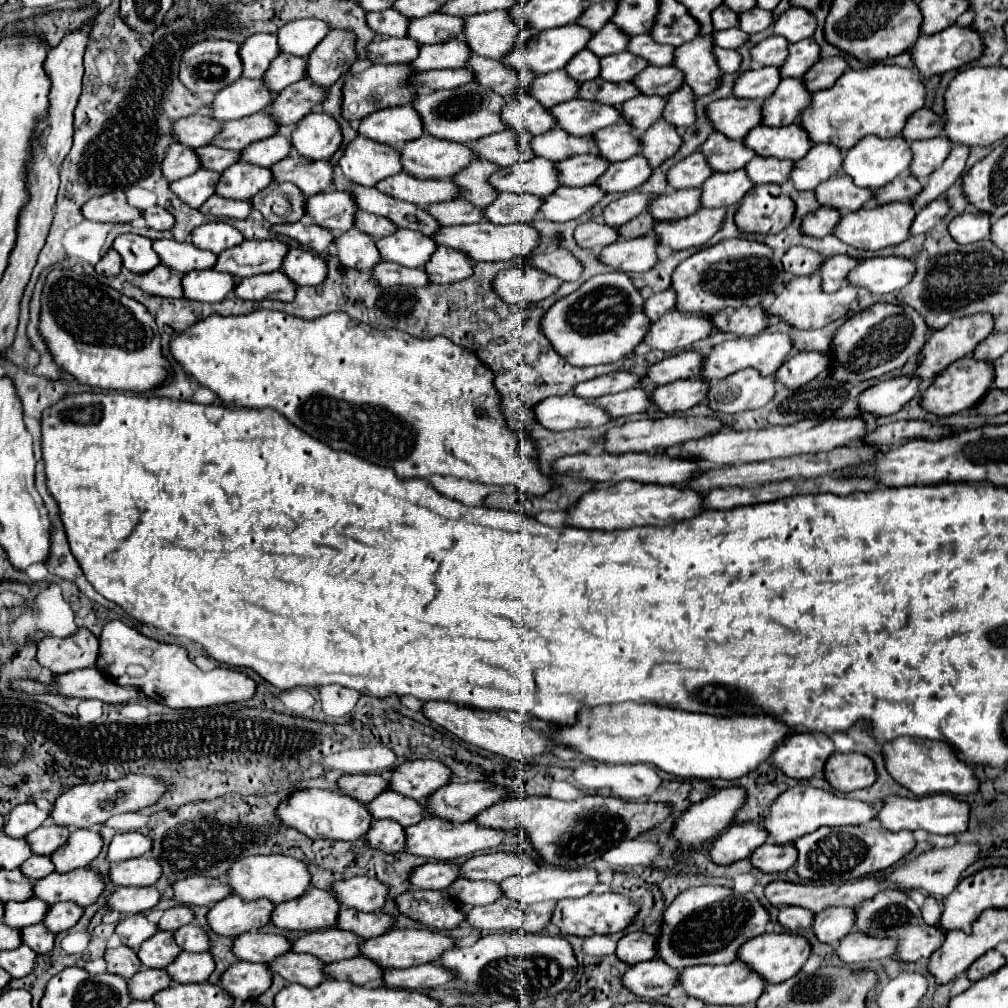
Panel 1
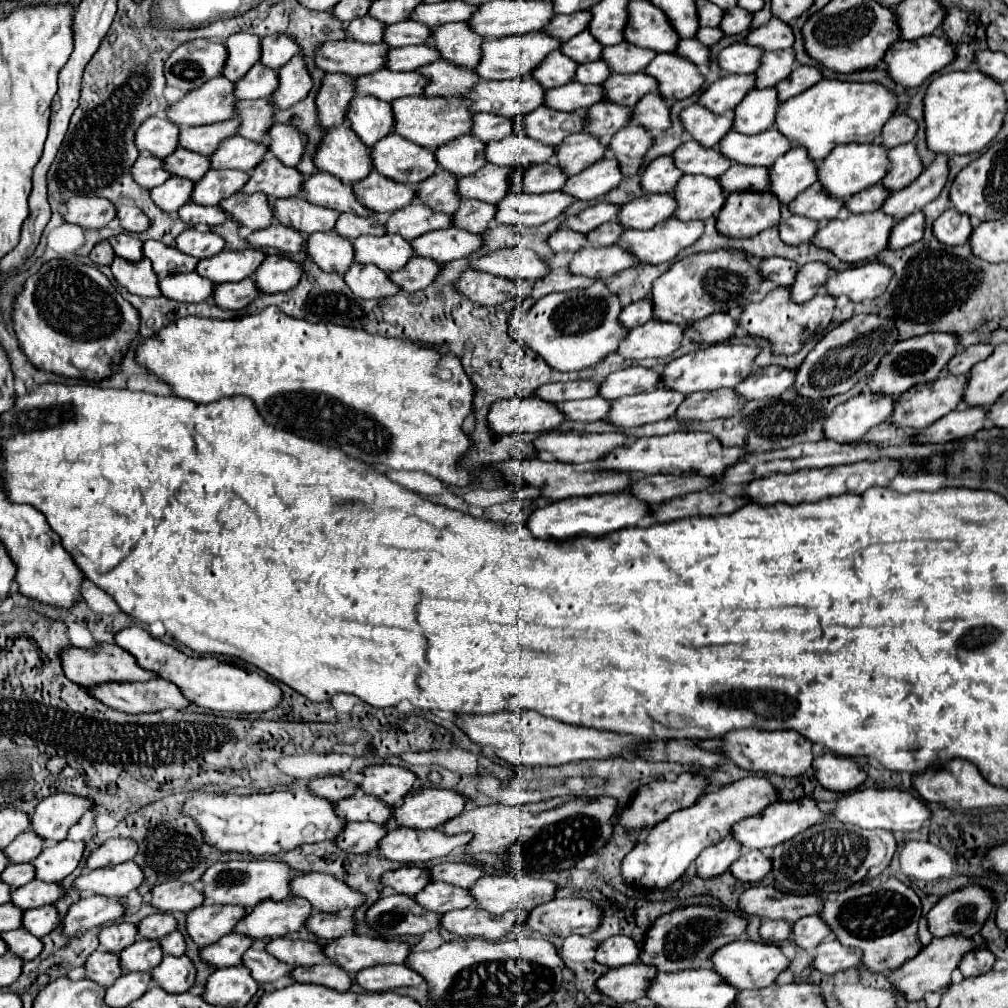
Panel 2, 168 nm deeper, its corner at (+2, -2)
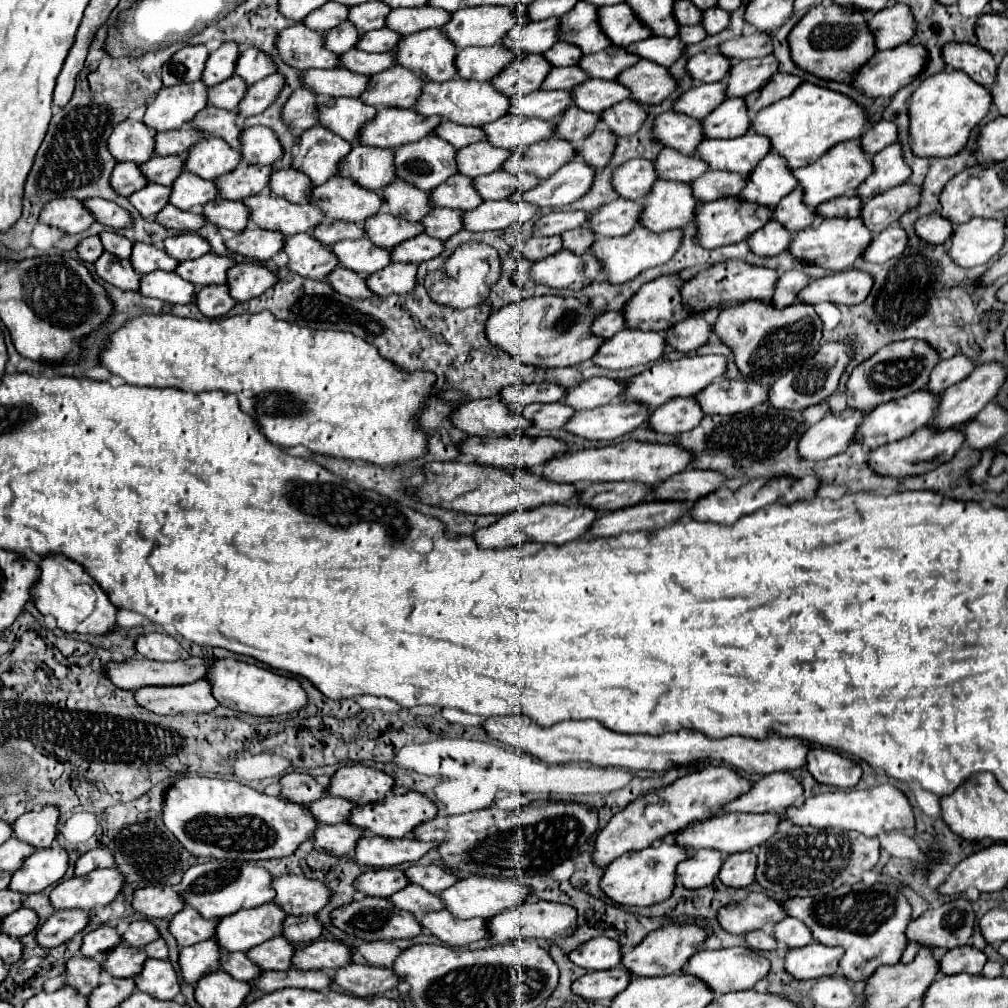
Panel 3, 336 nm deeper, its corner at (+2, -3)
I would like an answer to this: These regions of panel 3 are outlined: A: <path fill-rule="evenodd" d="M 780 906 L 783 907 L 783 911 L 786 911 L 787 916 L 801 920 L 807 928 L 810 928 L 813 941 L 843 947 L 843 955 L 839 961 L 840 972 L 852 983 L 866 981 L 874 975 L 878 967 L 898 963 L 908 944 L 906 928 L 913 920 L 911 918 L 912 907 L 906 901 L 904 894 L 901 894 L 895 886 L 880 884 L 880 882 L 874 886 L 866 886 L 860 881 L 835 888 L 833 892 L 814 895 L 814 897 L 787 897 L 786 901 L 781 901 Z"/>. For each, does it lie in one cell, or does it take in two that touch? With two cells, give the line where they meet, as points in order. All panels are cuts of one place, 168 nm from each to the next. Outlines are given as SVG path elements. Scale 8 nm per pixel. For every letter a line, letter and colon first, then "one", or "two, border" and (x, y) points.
A: one

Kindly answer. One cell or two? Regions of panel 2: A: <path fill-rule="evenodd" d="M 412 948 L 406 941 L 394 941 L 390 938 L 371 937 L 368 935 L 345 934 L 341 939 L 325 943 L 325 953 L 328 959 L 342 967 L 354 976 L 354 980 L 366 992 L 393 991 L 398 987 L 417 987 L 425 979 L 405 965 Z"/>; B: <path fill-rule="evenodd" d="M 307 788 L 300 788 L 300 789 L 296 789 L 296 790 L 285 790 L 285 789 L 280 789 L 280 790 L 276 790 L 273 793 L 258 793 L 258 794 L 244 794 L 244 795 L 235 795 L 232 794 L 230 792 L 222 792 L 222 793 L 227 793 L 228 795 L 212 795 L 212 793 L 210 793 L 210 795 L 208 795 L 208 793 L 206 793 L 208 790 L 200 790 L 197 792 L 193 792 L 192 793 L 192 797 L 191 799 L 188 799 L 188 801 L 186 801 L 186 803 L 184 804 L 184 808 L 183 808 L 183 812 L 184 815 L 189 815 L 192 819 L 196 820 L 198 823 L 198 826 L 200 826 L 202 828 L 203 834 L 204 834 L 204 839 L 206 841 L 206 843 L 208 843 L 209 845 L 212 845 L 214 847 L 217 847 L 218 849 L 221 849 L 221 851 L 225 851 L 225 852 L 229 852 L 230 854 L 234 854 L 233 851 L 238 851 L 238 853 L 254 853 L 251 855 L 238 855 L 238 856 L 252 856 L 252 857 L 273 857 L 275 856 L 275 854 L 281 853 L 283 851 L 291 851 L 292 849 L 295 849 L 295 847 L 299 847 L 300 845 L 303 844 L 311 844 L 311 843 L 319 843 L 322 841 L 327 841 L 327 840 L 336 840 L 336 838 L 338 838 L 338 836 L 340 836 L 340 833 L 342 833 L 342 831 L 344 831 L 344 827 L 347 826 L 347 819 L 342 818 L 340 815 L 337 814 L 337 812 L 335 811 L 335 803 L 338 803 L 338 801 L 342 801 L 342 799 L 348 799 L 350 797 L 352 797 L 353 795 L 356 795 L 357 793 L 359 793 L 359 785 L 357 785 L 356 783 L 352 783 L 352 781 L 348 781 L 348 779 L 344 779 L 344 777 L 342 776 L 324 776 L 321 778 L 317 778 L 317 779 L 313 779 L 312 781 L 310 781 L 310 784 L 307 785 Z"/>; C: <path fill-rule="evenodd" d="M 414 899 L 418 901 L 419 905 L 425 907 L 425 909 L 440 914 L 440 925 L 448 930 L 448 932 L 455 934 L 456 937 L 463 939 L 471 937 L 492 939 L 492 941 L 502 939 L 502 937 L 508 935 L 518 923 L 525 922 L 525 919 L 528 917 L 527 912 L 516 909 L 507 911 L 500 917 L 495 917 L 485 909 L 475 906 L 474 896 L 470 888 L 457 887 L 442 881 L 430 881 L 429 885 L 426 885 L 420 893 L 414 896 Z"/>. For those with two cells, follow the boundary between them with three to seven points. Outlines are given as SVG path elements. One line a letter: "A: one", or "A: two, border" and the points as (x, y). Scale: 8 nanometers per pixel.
A: two, border (404, 964), (375, 964), (361, 968), (353, 975)
B: two, border (306, 788), (320, 796), (324, 796), (334, 804)
C: two, border (474, 906), (449, 910), (440, 915)

